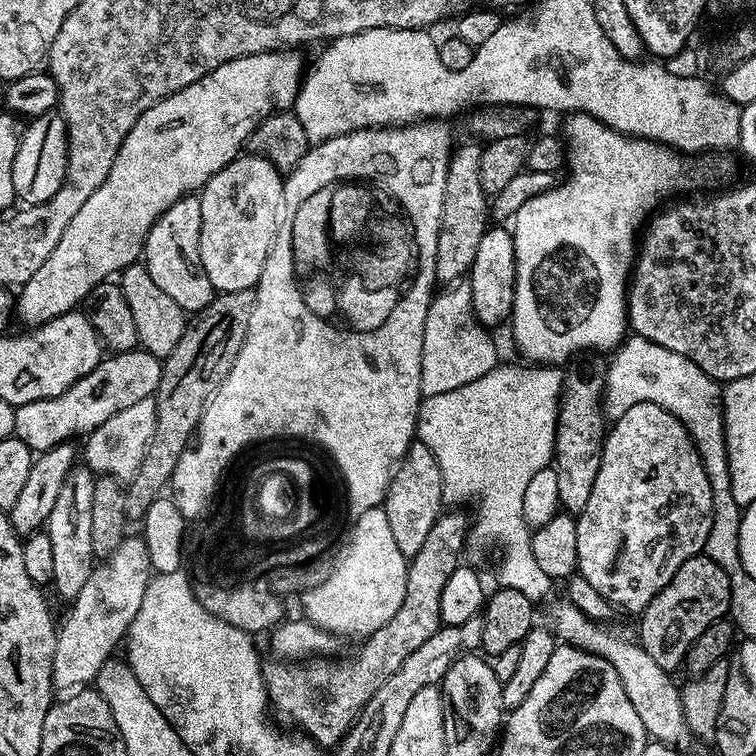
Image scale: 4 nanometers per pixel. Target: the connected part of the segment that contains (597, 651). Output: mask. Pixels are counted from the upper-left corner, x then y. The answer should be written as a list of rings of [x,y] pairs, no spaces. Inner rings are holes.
[[[560,598],[557,604],[549,603],[548,620],[551,631],[557,641],[572,645],[573,648],[581,648],[583,652],[593,652],[596,656],[606,658],[618,670],[618,678],[622,678],[622,686],[626,690],[626,698],[638,710],[638,718],[642,718],[642,726],[646,726],[649,737],[653,741],[666,744],[670,748],[677,748],[681,754],[687,753],[687,748],[694,744],[692,731],[688,729],[688,723],[684,717],[680,702],[681,689],[676,688],[673,677],[639,643],[628,640],[619,640],[612,632],[607,632],[607,627],[601,626],[592,620],[578,606],[574,606],[566,598]]]

